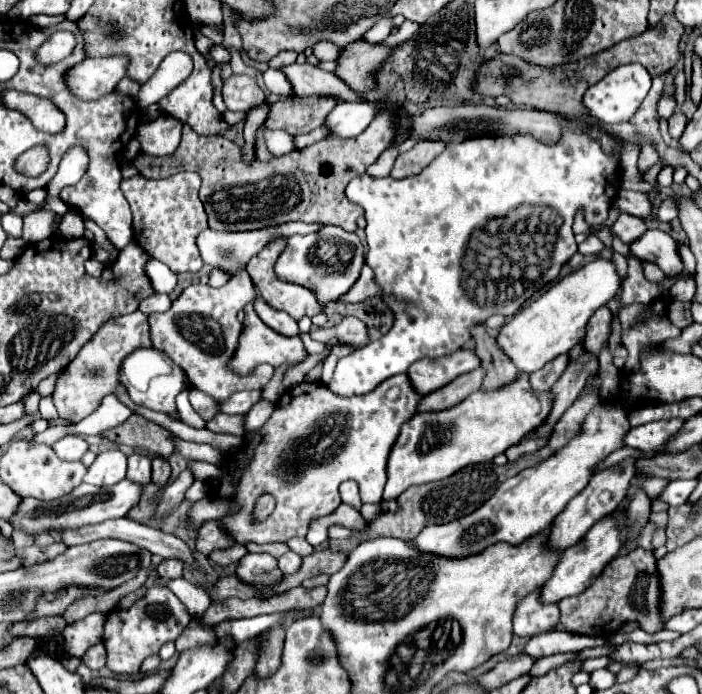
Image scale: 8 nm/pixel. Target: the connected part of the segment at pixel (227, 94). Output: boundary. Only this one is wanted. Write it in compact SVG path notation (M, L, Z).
M231 76L223 82L223 100L229 110L247 112L265 100L263 90L251 76Z

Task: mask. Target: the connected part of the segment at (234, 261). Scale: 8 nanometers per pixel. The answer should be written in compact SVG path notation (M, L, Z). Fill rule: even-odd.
M285 222L281 226L269 226L261 230L245 230L245 232L219 232L219 230L203 230L197 238L197 246L201 252L201 258L207 266L225 270L229 276L235 276L239 270L247 268L249 260L257 256L269 242L277 238L291 238L293 234L309 234L319 230L319 224L303 224L303 222Z

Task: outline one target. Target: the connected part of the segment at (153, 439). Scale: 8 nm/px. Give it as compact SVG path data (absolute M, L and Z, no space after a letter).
M131 414L123 424L105 430L101 436L115 444L127 444L133 448L147 450L161 458L169 458L173 454L171 432L137 414Z

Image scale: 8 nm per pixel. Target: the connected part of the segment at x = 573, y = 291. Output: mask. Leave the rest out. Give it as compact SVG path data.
M593 260L583 268L571 272L569 276L561 278L553 284L543 296L539 296L533 304L517 312L497 334L499 350L521 370L521 372L535 372L543 368L549 360L567 354L575 344L585 338L585 326L591 314L607 304L617 288L621 286L621 278L615 272L611 260Z

